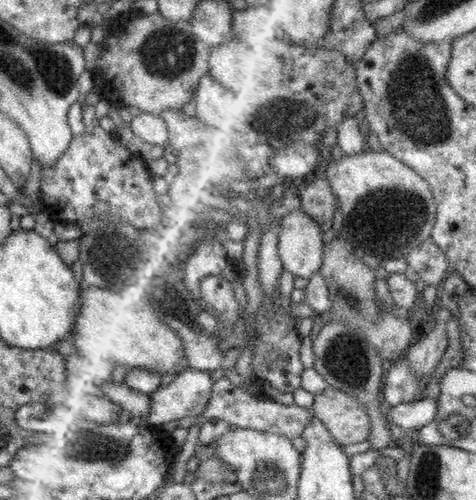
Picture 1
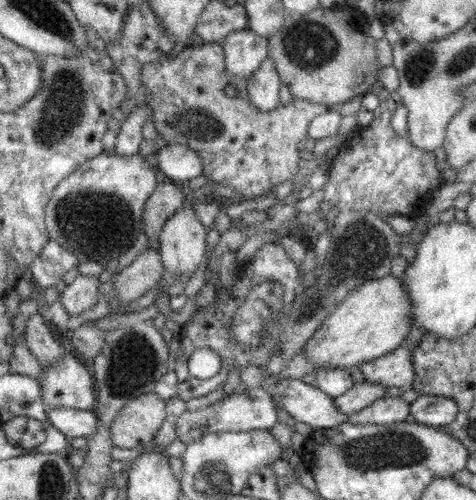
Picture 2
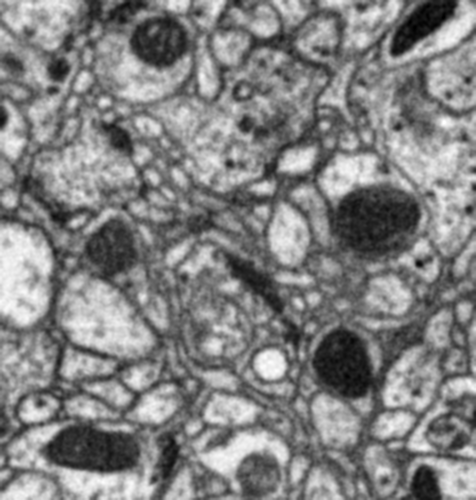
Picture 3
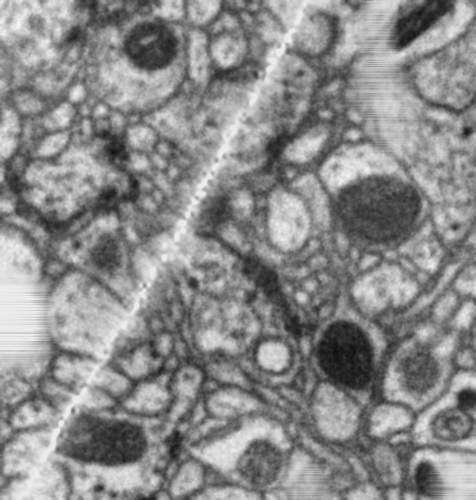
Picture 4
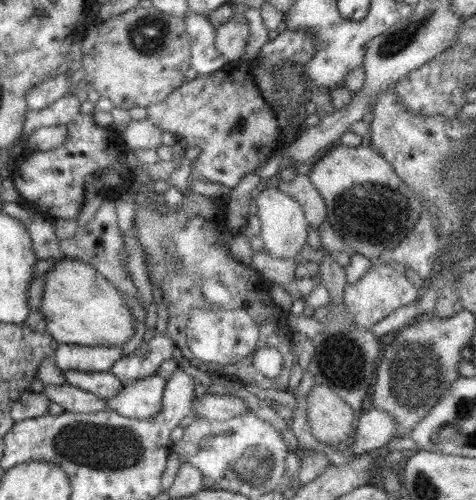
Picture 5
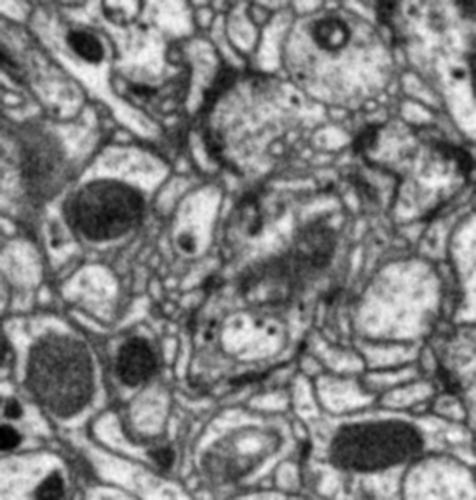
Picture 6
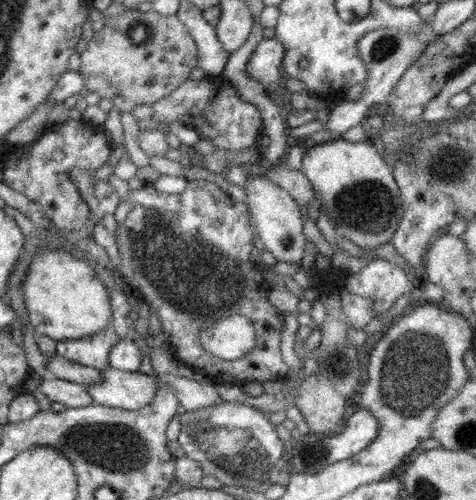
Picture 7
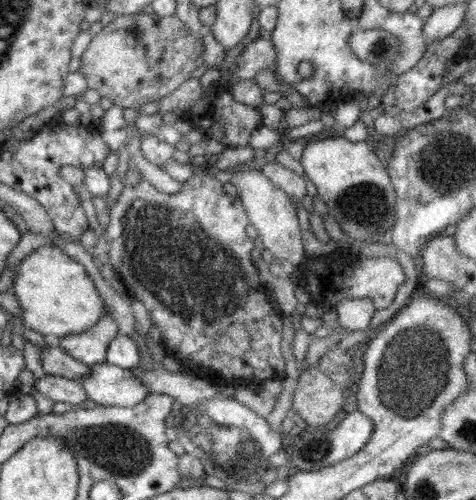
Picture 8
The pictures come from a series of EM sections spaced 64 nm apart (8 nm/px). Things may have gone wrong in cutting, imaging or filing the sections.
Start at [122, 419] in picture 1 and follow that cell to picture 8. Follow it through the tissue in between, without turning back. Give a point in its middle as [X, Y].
[58, 390]

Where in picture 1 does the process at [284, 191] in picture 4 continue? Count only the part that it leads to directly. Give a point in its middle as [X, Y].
[301, 244]

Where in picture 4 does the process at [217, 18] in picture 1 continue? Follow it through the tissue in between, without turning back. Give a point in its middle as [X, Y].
[200, 8]

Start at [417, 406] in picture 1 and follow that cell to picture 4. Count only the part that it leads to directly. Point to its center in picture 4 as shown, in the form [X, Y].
[385, 419]

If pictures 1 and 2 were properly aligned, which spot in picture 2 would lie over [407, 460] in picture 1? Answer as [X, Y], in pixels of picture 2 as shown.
[71, 466]

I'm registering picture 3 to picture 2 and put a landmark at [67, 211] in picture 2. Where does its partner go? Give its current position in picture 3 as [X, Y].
[408, 211]

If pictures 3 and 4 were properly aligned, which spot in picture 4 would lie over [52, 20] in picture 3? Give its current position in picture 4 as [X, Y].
[48, 27]

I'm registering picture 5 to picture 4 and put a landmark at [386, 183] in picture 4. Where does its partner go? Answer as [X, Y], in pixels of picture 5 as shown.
[382, 190]

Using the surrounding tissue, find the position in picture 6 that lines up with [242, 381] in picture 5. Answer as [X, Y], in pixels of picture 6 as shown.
[233, 381]

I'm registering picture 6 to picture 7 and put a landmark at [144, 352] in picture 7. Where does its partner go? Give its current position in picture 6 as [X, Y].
[331, 352]

